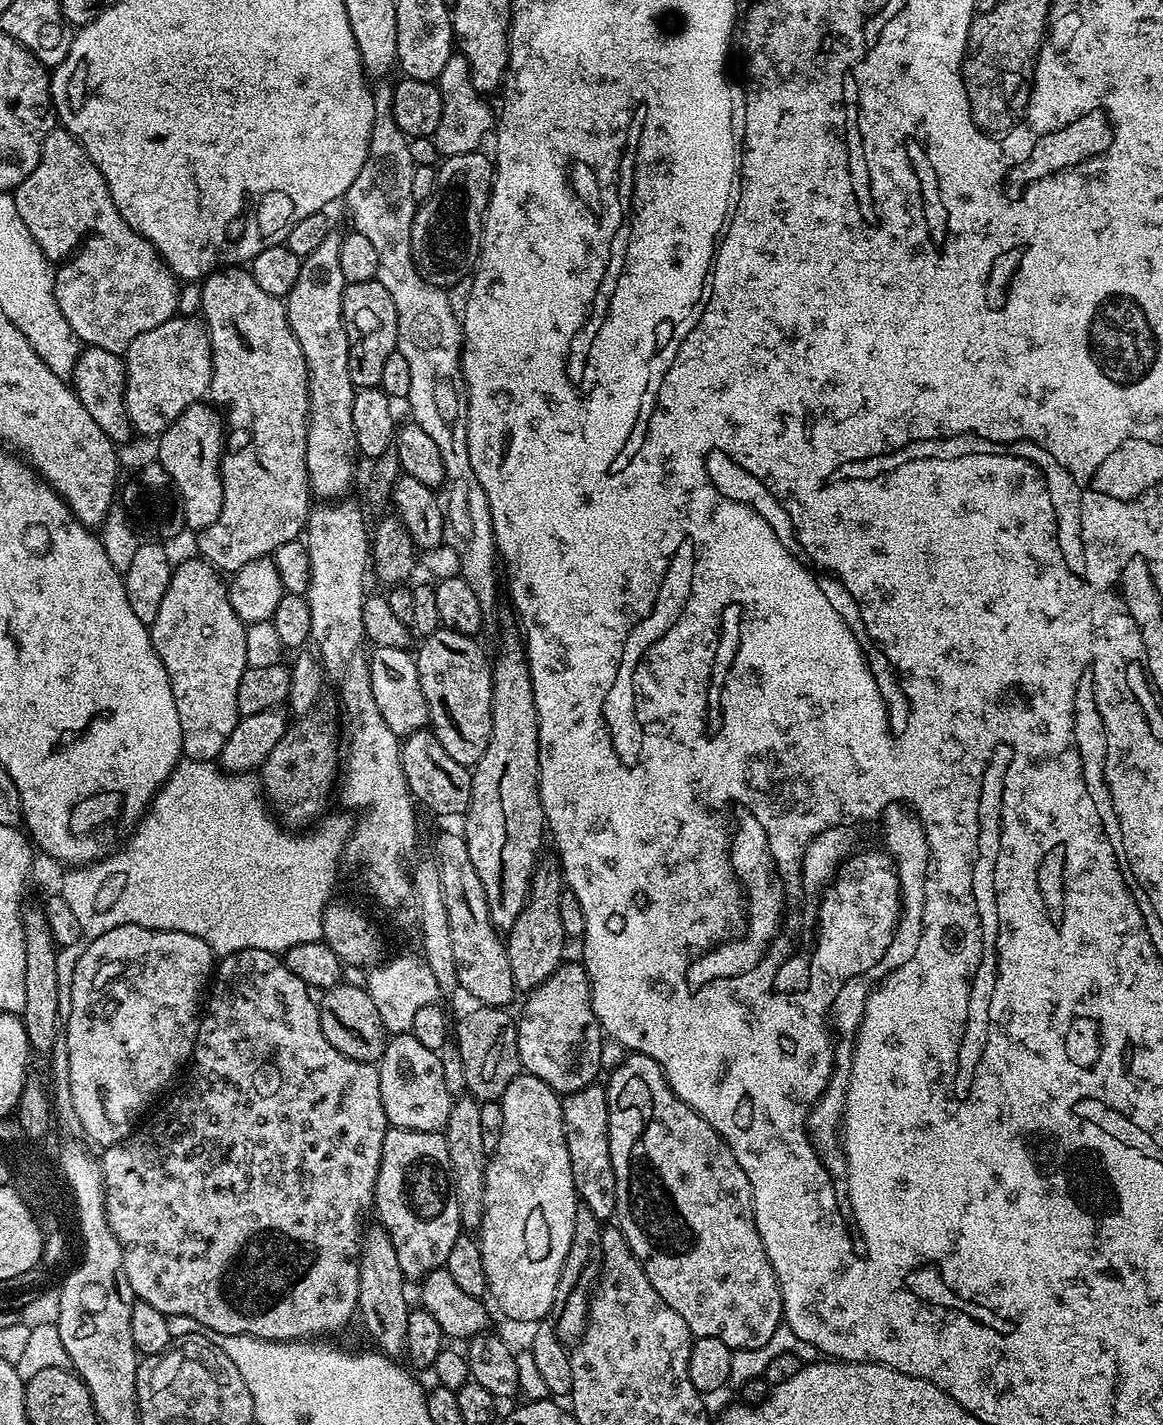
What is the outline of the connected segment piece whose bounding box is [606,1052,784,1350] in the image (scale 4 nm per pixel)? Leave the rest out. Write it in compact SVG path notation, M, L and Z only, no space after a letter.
M634 1052L625 1055L624 1061L616 1068L611 1069L612 1076L606 1083L606 1091L608 1094L608 1109L610 1110L610 1126L608 1127L608 1141L610 1142L610 1158L612 1159L612 1169L616 1175L616 1185L618 1186L618 1202L616 1203L615 1223L618 1225L621 1234L626 1238L626 1242L630 1246L630 1250L640 1259L640 1265L646 1270L646 1278L650 1278L650 1286L654 1286L654 1290L658 1290L658 1294L662 1294L662 1302L666 1302L666 1306L670 1306L670 1310L678 1310L678 1314L682 1314L682 1319L686 1321L686 1326L692 1331L693 1337L701 1336L702 1338L722 1338L722 1342L726 1342L726 1346L735 1349L757 1349L764 1345L774 1335L774 1330L782 1323L784 1314L784 1303L780 1301L780 1287L776 1281L774 1270L768 1261L766 1250L762 1246L762 1238L758 1234L758 1226L754 1222L754 1210L752 1209L752 1187L750 1186L750 1178L746 1178L746 1170L742 1170L742 1166L738 1166L738 1158L734 1158L734 1154L730 1150L730 1146L722 1137L710 1126L710 1122L706 1122L700 1115L690 1106L686 1106L686 1102L682 1102L675 1094L668 1080L664 1077L664 1071L658 1066L658 1062L654 1062L654 1058L650 1058L641 1052Z

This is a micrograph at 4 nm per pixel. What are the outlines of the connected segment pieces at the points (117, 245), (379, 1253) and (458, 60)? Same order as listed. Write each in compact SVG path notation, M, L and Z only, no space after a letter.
M57 126L46 137L38 166L31 168L27 178L15 188L14 195L18 206L18 214L22 218L22 222L26 222L26 226L33 238L38 242L38 246L55 265L58 306L62 310L66 322L70 322L75 339L93 348L101 348L102 350L123 354L127 352L130 342L134 342L134 338L138 338L138 334L146 334L146 330L154 330L154 326L162 326L162 322L166 322L177 315L176 303L180 297L181 289L178 277L169 270L167 262L158 254L155 246L146 238L142 238L142 234L135 232L126 222L126 218L122 218L122 214L118 214L118 206L114 206L114 198L110 198L110 190L106 186L106 178L102 178L98 166L94 166L94 162L86 154L83 146L65 128Z
M372 1228L363 1233L360 1246L360 1277L358 1278L358 1320L364 1323L368 1336L375 1347L385 1356L396 1358L404 1352L406 1322L410 1303L404 1297L406 1277L402 1266L398 1266L398 1254L392 1245L389 1229Z
M454 54L449 58L446 70L442 70L440 75L438 87L442 94L442 122L438 122L434 141L439 155L447 158L477 151L481 147L480 143L487 136L489 139L493 131L494 112L484 105L485 97L476 91L464 56Z

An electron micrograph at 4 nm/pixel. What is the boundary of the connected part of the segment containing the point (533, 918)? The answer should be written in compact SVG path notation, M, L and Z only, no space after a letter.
M537 863L532 872L532 888L528 891L528 905L522 910L522 914L518 914L518 922L514 922L514 926L506 934L510 974L521 993L527 994L532 989L539 988L565 959L566 937L562 930L562 917L558 911L558 902L565 890L564 874L560 871L559 863Z

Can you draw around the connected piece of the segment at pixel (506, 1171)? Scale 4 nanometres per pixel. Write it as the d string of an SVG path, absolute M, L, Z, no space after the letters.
M521 1074L506 1086L499 1102L502 1106L502 1130L498 1138L496 1151L491 1153L486 1170L486 1182L484 1183L484 1213L478 1229L478 1239L482 1250L482 1266L486 1266L486 1282L488 1283L487 1295L496 1299L496 1304L512 1320L520 1324L535 1325L543 1321L544 1316L556 1307L556 1291L562 1274L562 1266L566 1262L566 1250L570 1250L570 1238L574 1238L574 1214L578 1207L578 1197L574 1186L574 1174L570 1170L570 1154L566 1150L566 1138L564 1137L564 1123L562 1122L561 1097L550 1086L546 1086L544 1080L539 1080L527 1074Z

